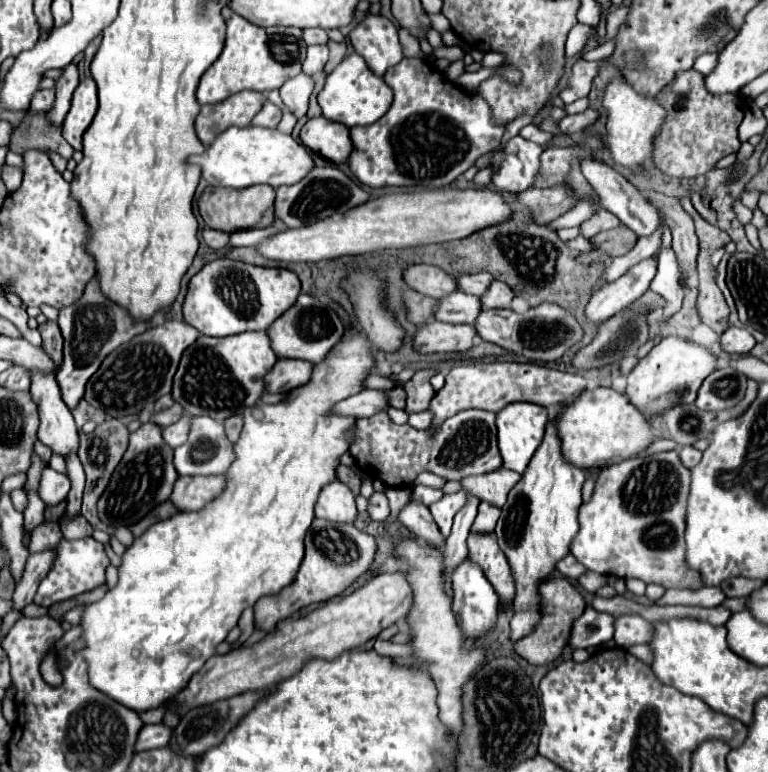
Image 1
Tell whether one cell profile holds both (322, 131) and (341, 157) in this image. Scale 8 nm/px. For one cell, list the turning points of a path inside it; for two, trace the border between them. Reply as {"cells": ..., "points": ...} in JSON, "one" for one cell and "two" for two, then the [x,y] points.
{"cells":"one","points":[[326,147]]}

